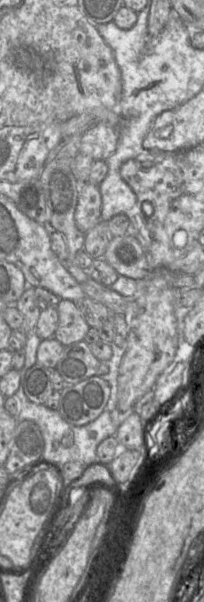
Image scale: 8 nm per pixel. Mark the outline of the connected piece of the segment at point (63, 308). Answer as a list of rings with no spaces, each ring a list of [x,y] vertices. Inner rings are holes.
[[[60,299],[56,309],[59,319],[53,337],[63,346],[83,341],[90,326],[76,303],[71,300]]]

